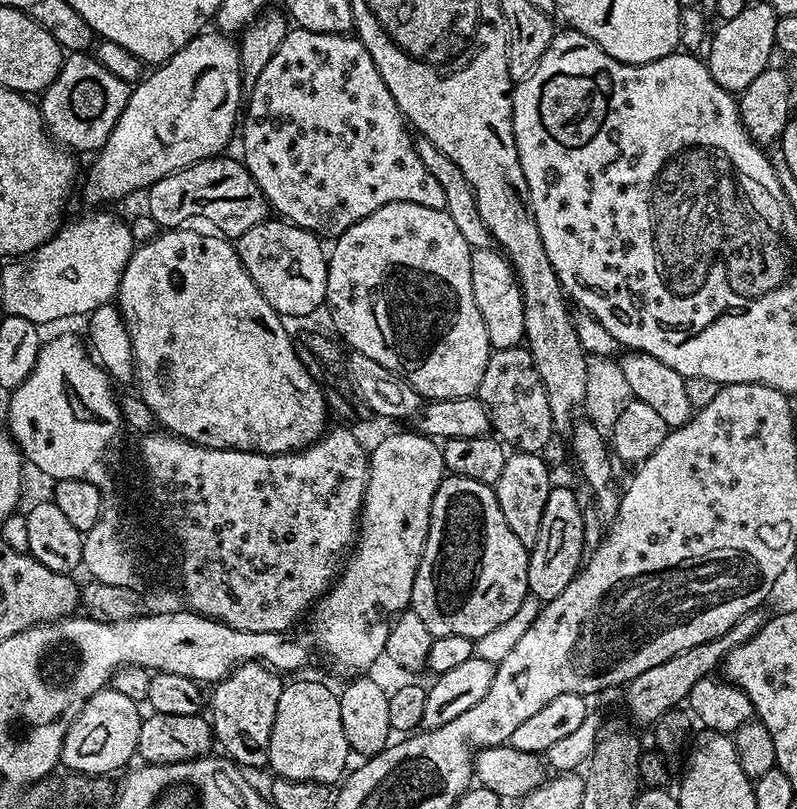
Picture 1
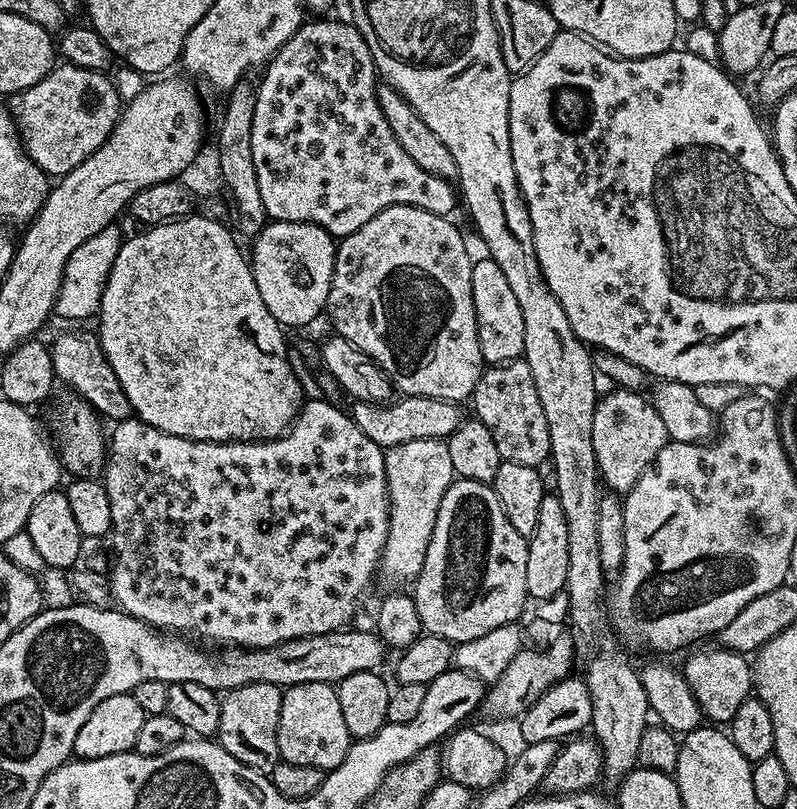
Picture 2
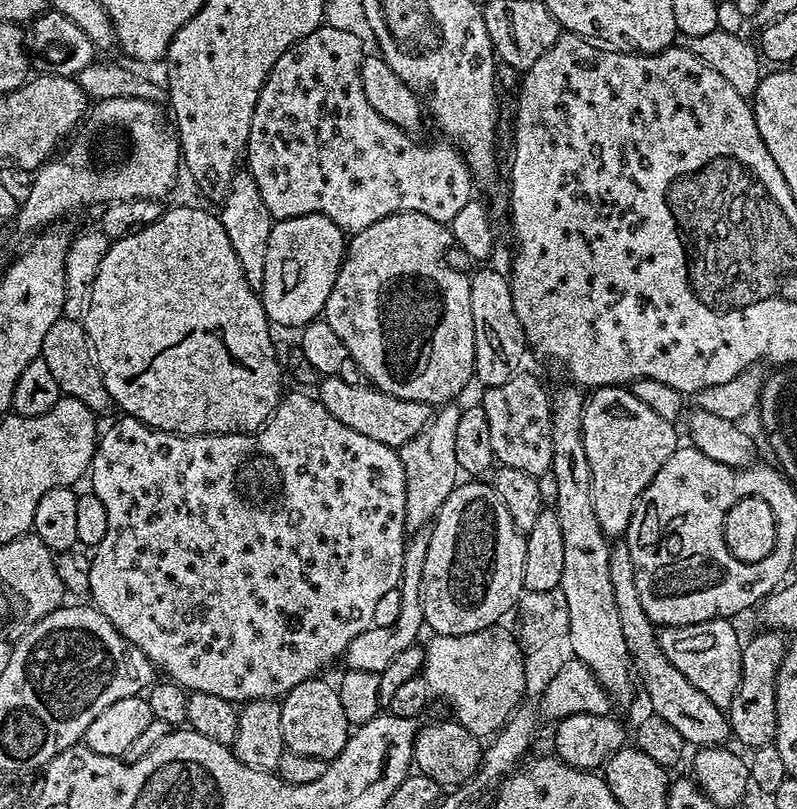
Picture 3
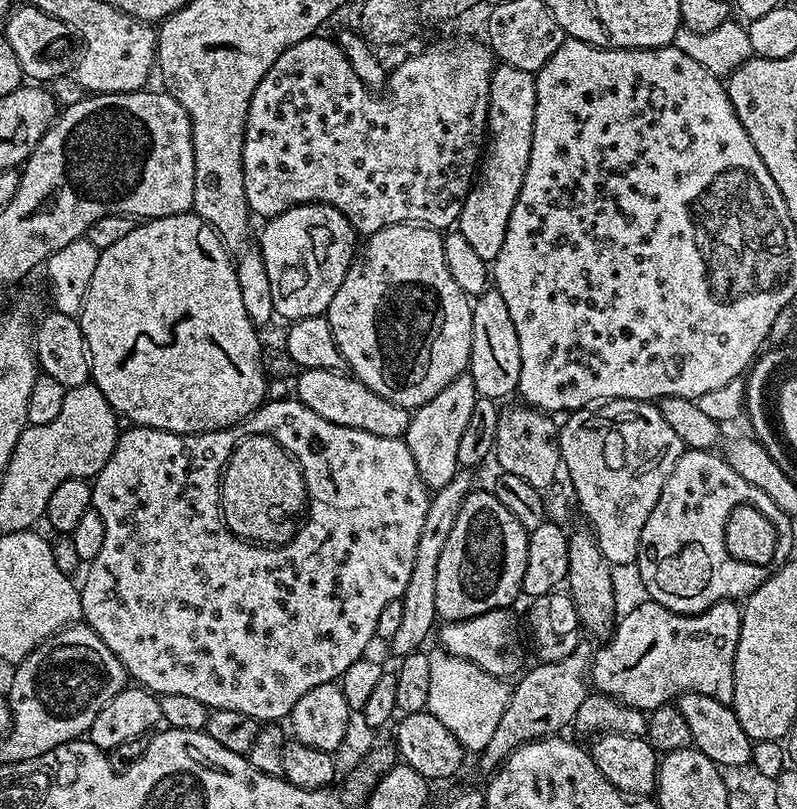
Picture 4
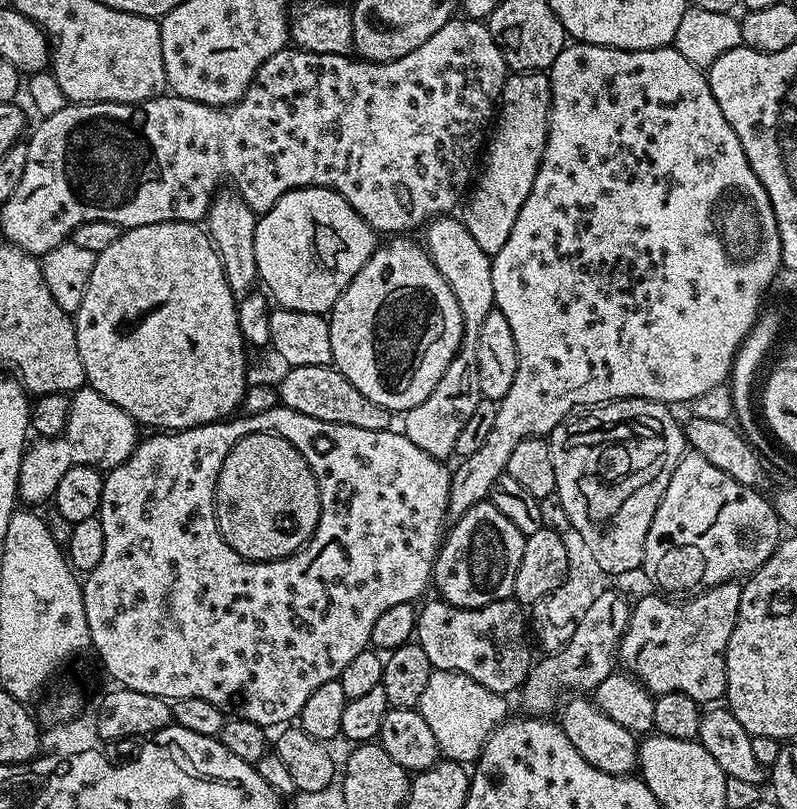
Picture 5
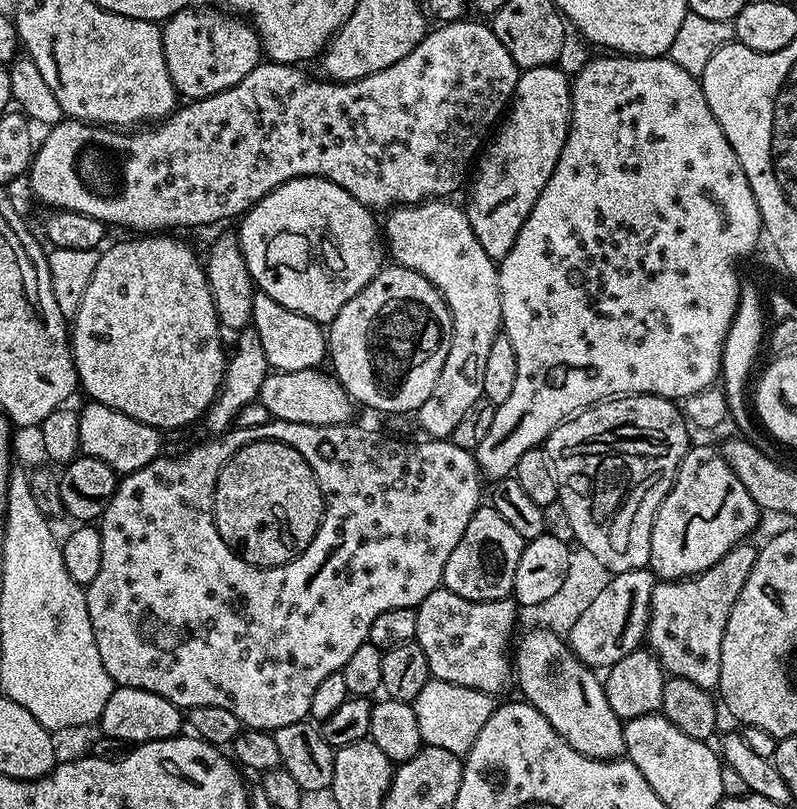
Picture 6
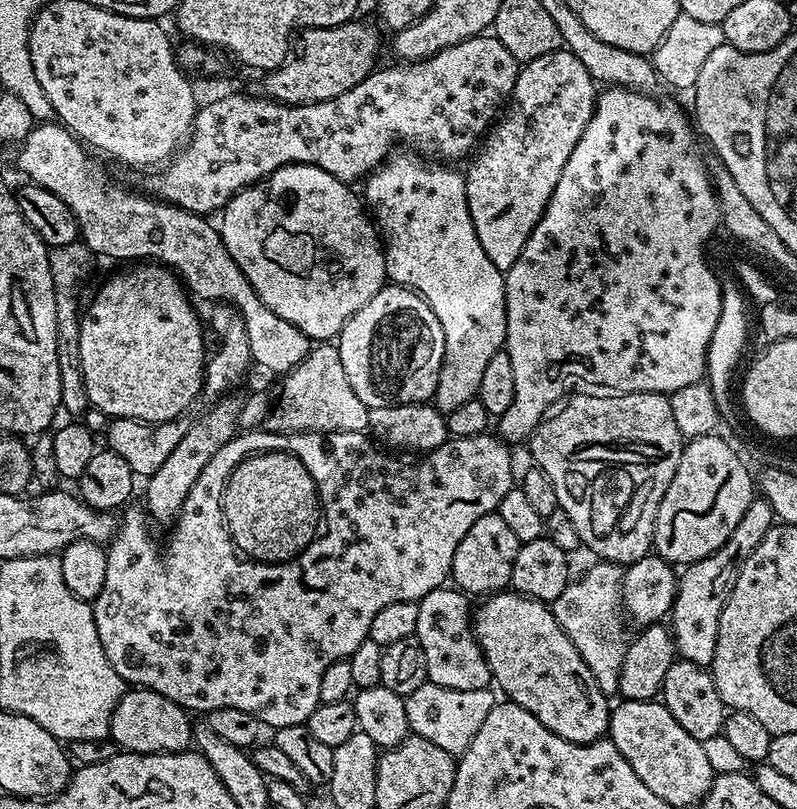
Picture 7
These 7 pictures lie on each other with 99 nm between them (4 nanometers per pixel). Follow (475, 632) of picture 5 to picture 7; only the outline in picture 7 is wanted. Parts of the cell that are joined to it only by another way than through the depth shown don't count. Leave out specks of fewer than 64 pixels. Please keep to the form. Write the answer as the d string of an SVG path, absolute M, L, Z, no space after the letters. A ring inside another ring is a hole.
M441 586L430 590L418 602L418 626L416 641L422 646L422 654L426 654L427 683L446 686L450 690L482 690L493 683L492 671L476 641L474 616L468 612L469 597L452 586Z

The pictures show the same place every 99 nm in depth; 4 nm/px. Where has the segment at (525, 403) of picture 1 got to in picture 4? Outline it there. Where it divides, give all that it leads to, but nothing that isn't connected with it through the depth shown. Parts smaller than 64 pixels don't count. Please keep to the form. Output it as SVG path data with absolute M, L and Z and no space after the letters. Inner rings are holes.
M516 402L513 408L504 408L498 418L498 434L494 449L494 461L500 472L518 474L522 482L543 489L557 483L561 475L560 437L558 424L555 424L549 413L541 412L539 408L529 408L523 402Z

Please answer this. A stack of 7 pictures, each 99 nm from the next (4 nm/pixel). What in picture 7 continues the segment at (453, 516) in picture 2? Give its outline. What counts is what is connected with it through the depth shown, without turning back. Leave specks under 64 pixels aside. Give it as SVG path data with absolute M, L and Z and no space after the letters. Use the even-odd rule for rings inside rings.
M498 514L478 518L478 522L466 530L466 538L458 542L451 574L455 587L465 594L495 594L507 589L512 583L512 567L520 546L520 540L514 538L510 526L506 526Z

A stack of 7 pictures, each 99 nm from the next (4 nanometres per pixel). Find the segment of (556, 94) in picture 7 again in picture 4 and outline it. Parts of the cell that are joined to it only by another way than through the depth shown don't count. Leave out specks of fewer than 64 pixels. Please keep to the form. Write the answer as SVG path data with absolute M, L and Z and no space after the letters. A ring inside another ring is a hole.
M500 62L492 69L490 78L490 102L488 103L488 127L486 129L486 151L478 168L474 186L469 190L462 214L458 221L458 231L470 247L476 251L478 258L493 261L506 242L506 226L510 222L510 210L518 202L518 190L522 190L522 178L526 178L526 166L530 166L530 146L534 138L534 110L536 109L536 77L518 66Z

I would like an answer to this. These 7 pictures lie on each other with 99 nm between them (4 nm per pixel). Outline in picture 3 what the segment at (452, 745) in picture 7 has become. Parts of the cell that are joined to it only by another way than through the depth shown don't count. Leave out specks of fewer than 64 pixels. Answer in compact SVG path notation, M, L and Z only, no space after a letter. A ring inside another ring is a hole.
M496 626L461 636L431 637L424 651L422 675L433 697L445 700L452 707L457 724L466 726L470 734L492 738L521 706L528 676L524 673L526 656L517 644L517 637L504 626Z

